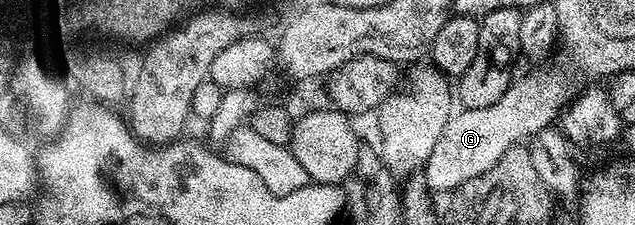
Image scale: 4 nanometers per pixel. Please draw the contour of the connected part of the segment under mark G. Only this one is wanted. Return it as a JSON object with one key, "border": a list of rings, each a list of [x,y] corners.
{"border":[[[530,73],[527,77],[511,80],[508,91],[492,103],[492,107],[462,109],[451,116],[436,147],[424,166],[427,190],[452,189],[458,181],[486,173],[513,145],[523,144],[543,129],[555,124],[571,100],[572,92],[558,73]]]}

